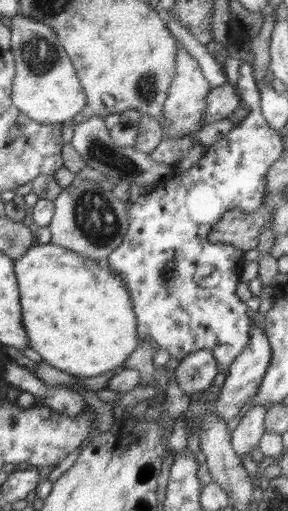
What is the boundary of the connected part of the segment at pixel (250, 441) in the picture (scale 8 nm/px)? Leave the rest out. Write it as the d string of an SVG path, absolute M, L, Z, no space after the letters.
M254 405L240 417L239 424L231 432L231 446L239 458L249 455L265 432L266 405Z

